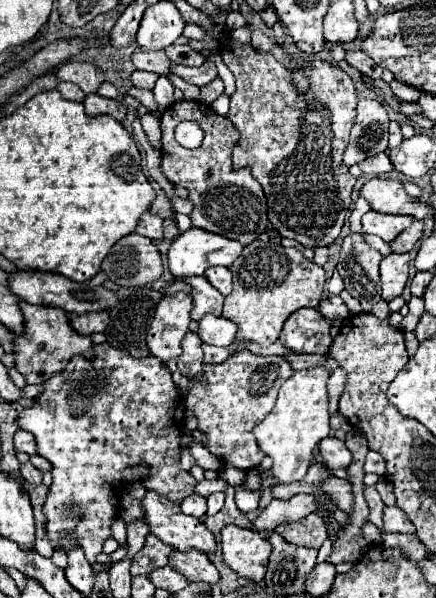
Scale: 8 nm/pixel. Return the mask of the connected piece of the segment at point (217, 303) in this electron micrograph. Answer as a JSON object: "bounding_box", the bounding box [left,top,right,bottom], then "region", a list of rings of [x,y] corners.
{"bounding_box":[177,277,225,321],"region":[[[177,277],[177,279],[191,285],[191,297],[193,297],[191,317],[195,321],[199,321],[205,313],[221,315],[221,307],[223,307],[225,297],[215,287],[211,287],[205,277]]]}

